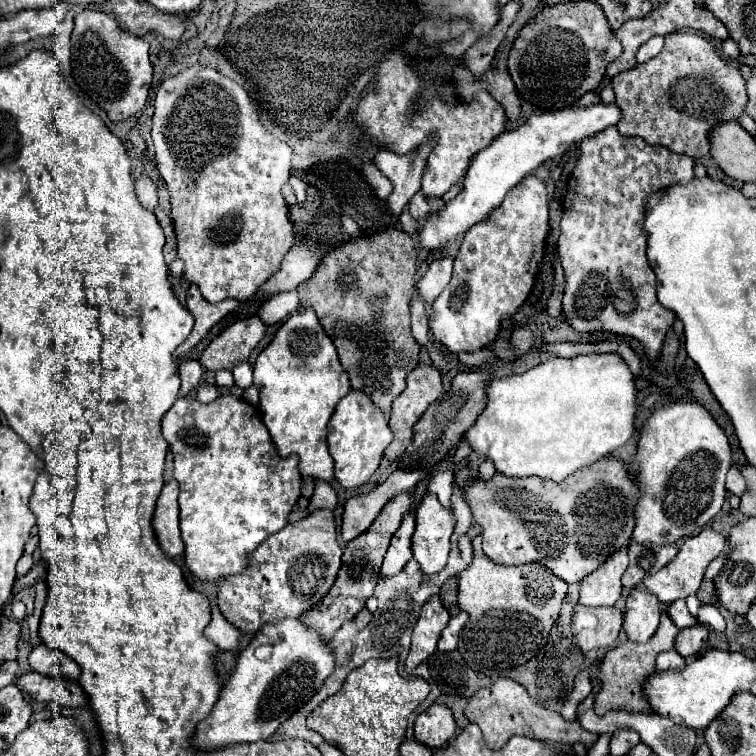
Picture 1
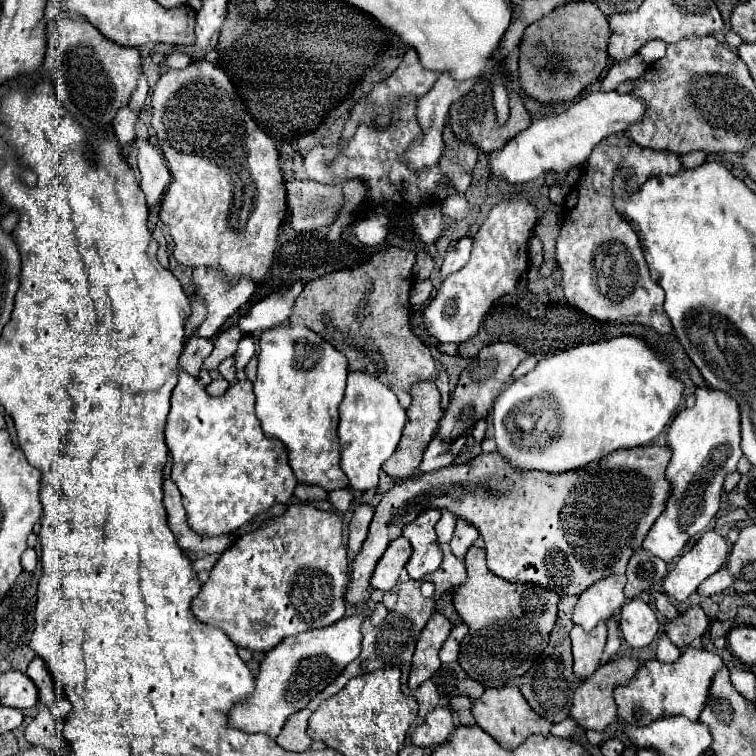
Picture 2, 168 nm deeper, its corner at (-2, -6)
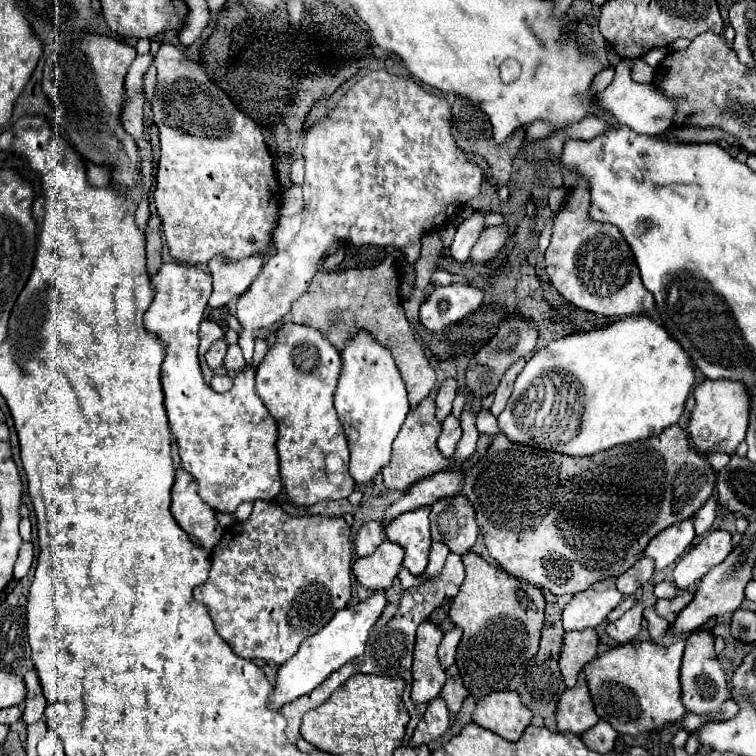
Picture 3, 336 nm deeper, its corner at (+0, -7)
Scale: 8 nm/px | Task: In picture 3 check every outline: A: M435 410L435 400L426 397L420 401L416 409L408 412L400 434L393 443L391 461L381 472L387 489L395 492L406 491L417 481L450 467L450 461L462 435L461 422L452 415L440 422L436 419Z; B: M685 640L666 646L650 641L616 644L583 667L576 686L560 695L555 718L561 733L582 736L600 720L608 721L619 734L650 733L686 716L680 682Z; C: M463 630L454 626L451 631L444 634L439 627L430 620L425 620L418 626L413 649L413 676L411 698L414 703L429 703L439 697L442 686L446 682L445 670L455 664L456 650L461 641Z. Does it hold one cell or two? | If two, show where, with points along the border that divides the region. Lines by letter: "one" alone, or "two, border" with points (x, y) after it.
A: two, border (442, 422), (435, 446), (439, 454), (449, 461)
B: two, border (582, 672), (587, 680), (587, 687), (593, 707), (600, 719)
C: two, border (444, 634), (437, 646), (436, 653), (439, 663), (445, 669)

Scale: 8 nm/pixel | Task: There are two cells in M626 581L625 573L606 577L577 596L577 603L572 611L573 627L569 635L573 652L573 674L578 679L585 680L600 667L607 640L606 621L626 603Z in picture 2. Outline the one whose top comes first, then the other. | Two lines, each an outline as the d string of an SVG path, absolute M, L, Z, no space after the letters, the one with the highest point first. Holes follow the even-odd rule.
M625 573L613 575L595 582L590 589L584 590L582 594L577 596L577 603L572 611L573 625L578 625L584 631L593 630L600 621L607 621L626 603L624 588L627 576Z
M600 621L589 631L573 625L569 635L573 652L573 674L578 679L585 680L600 667L607 640L606 621Z

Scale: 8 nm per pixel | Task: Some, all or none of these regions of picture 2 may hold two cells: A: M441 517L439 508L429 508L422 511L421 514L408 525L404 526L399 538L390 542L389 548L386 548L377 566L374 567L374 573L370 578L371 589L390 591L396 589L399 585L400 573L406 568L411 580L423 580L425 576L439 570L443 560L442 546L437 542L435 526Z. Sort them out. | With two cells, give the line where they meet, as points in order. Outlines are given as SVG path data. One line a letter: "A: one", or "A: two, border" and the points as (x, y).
A: two, border (401, 535), (409, 542), (412, 551), (405, 567)

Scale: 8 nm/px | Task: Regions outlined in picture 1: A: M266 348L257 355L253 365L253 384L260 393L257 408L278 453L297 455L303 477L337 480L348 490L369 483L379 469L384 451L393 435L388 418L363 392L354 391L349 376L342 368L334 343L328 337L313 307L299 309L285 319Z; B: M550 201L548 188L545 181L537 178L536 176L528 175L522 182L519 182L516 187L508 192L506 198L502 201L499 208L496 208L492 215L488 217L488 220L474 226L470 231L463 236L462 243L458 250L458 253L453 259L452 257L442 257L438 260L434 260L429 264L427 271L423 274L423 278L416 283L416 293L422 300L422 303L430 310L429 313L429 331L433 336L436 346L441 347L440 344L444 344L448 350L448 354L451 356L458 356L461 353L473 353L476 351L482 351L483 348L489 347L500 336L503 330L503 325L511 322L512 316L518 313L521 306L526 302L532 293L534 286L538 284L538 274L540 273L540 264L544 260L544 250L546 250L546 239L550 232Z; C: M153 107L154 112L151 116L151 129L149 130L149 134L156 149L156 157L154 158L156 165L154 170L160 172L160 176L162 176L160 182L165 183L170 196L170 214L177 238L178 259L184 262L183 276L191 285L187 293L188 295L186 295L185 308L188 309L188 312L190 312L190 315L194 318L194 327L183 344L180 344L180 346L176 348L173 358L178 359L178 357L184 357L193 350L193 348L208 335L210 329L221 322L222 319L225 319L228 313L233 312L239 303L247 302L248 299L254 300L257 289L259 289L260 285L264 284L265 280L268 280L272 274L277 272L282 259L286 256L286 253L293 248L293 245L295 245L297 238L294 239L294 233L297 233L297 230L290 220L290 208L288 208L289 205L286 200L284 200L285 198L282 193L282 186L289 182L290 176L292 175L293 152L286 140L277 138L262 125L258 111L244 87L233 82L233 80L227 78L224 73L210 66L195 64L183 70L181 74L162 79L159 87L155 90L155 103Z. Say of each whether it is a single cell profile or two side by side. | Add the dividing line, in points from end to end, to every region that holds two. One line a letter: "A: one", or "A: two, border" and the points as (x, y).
A: two, border (351, 389), (335, 405), (326, 427), (326, 442), (333, 460), (333, 478)
B: two, border (454, 259), (449, 281), (429, 308)
C: two, border (191, 285), (193, 284), (201, 295), (212, 303), (227, 298), (234, 298), (239, 302)

